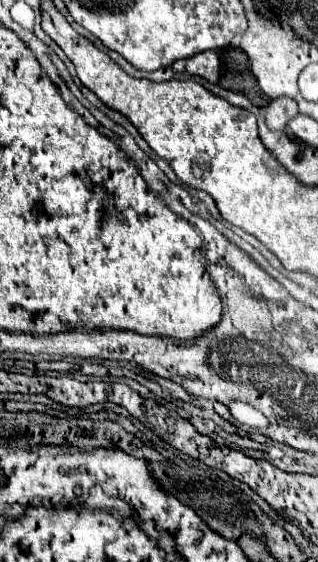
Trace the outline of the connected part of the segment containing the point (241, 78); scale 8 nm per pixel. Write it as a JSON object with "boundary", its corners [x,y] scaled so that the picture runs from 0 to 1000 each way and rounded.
{"boundary":[[[711,85],[692,89],[692,153],[730,164],[761,164],[767,171],[780,171],[811,192],[836,192],[849,185],[849,174],[836,174],[836,167],[824,167],[818,153],[805,149],[799,132],[786,132],[786,117],[780,117],[780,103],[755,85]]]}

